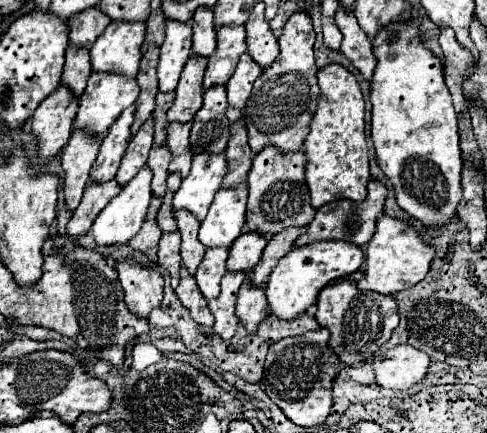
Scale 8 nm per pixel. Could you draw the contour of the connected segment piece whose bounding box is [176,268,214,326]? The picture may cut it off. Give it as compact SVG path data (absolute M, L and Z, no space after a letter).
M186 268L180 270L180 284L176 288L176 294L178 294L180 302L190 310L192 318L198 324L202 324L202 326L212 326L214 324L214 316L208 310L206 298L202 296L202 292L200 292L194 276Z

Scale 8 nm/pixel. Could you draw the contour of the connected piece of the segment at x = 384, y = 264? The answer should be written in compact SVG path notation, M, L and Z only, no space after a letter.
M384 214L378 218L376 234L366 246L364 278L358 282L358 288L394 296L394 294L422 282L422 278L430 270L432 258L434 258L434 248L426 240L422 240L422 236L418 234L418 230L412 224Z

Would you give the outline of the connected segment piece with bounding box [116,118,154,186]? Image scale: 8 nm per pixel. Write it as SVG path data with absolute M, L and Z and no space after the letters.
M148 118L142 124L142 128L136 132L136 136L132 136L126 156L120 162L120 170L116 174L116 180L120 186L124 186L130 178L134 178L138 174L138 170L146 164L152 142L154 142L154 120Z

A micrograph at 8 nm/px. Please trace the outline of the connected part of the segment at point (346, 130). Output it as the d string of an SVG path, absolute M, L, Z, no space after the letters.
M328 64L318 70L320 98L310 132L304 140L304 152L308 154L306 184L310 188L312 206L320 208L332 200L348 198L362 202L366 198L366 184L370 180L368 146L364 134L364 98L356 76L340 64Z

